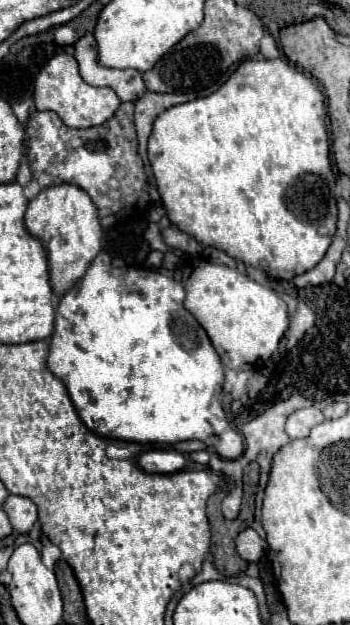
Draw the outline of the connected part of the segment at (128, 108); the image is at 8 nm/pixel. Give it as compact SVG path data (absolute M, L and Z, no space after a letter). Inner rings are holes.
M122 103L106 123L88 129L70 129L54 111L30 113L28 125L28 165L40 189L70 183L84 189L94 201L98 215L108 217L120 211L144 209L150 203L142 159L136 151L134 103Z

